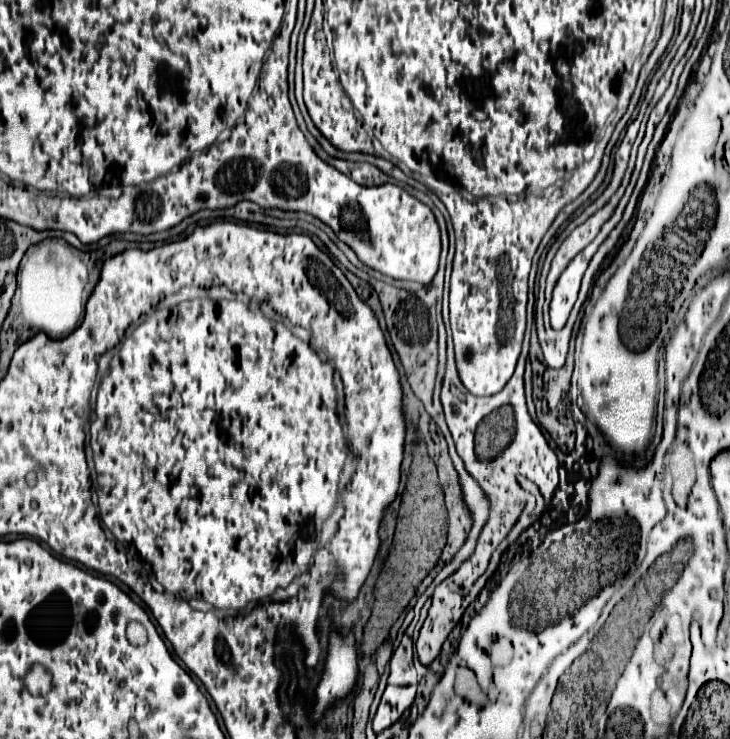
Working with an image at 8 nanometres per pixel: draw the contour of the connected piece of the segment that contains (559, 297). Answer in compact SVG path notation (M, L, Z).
M613 216L603 228L601 232L597 234L597 238L583 250L579 252L571 262L569 266L563 270L563 274L559 276L557 284L555 284L555 290L553 290L553 300L551 300L551 326L553 330L559 330L565 326L567 318L569 318L569 312L577 300L577 292L579 292L579 284L581 284L581 276L583 272L587 270L587 264L589 260L593 258L593 254L597 252L597 248L601 246L601 242L607 238L607 234L613 230L613 226L619 222L621 218Z

